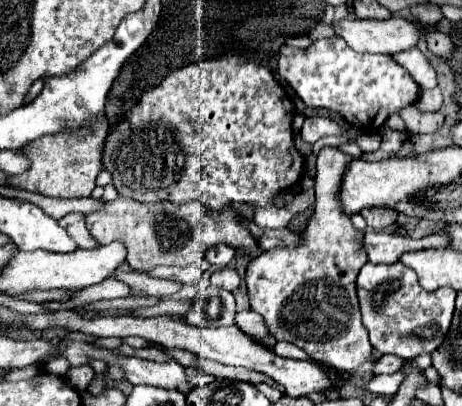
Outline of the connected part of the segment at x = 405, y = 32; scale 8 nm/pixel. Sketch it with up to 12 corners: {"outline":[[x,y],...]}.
{"outline":[[405,19],[331,25],[353,51],[401,53],[435,25]]}

